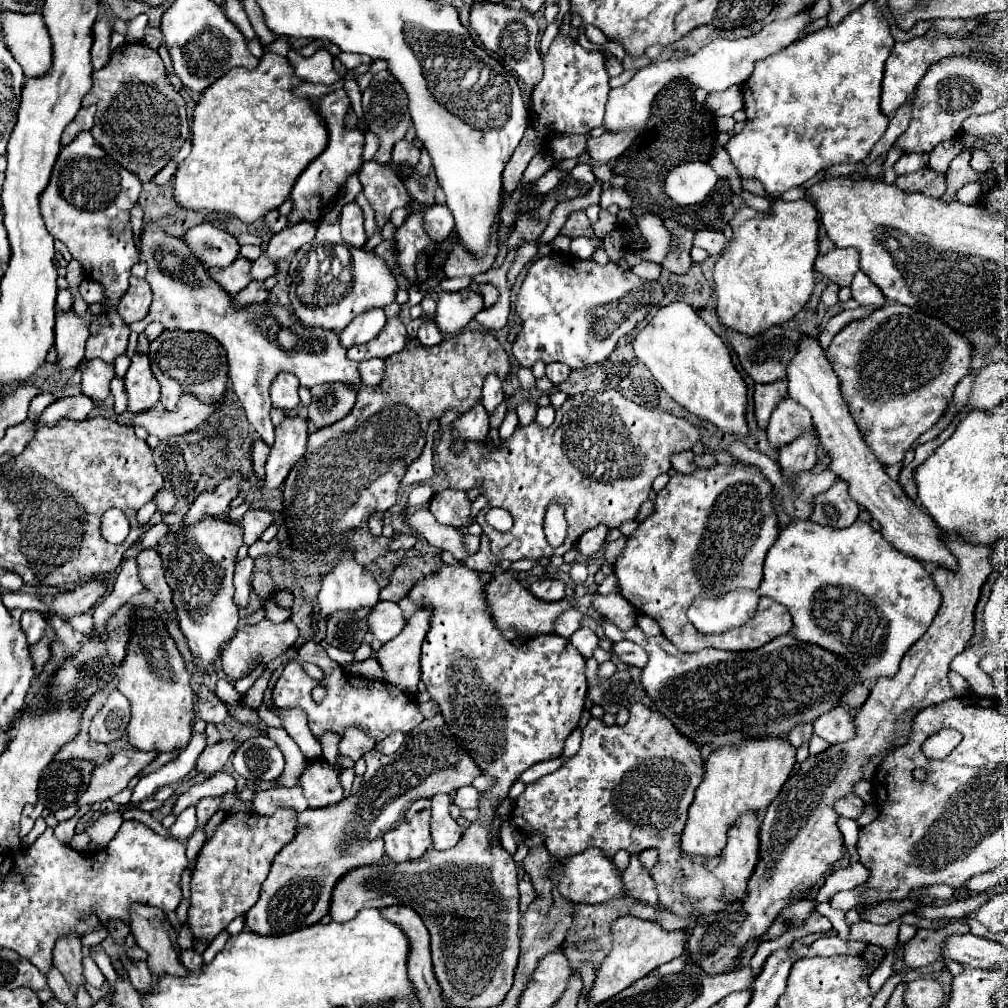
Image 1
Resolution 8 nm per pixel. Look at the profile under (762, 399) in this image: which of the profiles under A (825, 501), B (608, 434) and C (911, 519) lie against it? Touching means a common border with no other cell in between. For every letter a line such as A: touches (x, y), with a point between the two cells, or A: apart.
A: apart
B: apart
C: touches (787, 388)

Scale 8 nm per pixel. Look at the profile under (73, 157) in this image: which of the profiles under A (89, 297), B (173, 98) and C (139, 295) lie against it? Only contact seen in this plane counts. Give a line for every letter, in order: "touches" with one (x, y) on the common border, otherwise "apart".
A: touches (99, 283)
B: touches (113, 159)
C: touches (122, 294)

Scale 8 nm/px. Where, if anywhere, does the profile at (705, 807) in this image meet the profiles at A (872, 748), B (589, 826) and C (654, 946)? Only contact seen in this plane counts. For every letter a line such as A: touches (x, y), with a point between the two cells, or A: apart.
A: touches (776, 796)
B: touches (687, 819)
C: apart

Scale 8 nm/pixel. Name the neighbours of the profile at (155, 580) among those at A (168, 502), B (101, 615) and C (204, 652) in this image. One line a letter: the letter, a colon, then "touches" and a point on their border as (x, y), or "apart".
A: apart
B: touches (138, 573)
C: touches (167, 581)

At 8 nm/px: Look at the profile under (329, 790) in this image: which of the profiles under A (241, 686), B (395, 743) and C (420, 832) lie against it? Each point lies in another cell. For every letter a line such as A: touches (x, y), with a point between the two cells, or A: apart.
A: apart
B: apart
C: apart

